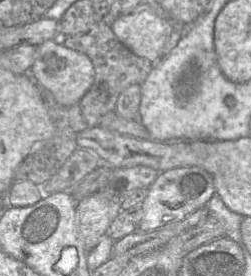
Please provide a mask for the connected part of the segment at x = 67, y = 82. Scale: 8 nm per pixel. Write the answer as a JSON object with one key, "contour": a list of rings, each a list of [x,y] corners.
{"contour":[[[47,40],[37,46],[36,59],[29,74],[42,89],[54,96],[58,104],[68,107],[77,103],[89,90],[94,81],[95,70],[87,55],[69,49],[55,40]]]}

